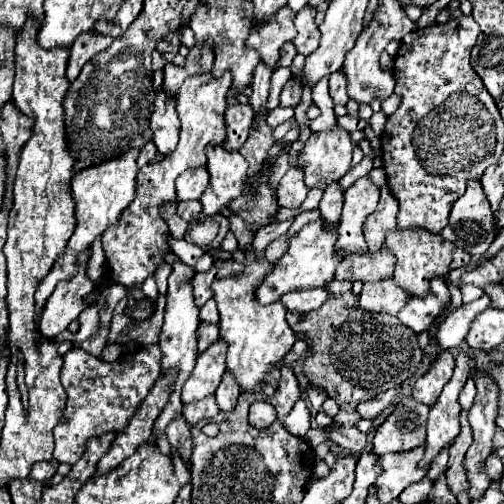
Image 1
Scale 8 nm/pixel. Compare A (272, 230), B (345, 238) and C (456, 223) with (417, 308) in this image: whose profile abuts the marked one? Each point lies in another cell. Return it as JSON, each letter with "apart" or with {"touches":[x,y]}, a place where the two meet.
{"A":"apart","B":"apart","C":"apart"}

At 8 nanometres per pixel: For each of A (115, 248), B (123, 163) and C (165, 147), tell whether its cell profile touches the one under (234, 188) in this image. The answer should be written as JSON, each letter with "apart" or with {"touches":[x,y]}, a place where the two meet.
{"A":{"touches":[207,150]},"B":"apart","C":"apart"}

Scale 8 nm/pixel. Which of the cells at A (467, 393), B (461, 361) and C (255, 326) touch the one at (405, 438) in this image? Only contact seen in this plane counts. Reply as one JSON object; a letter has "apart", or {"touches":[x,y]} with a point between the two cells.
{"A":"apart","B":{"touches":[425,426]},"C":"apart"}

